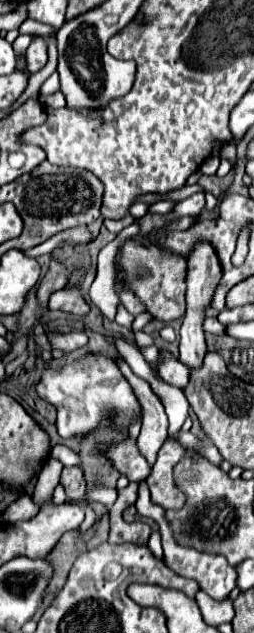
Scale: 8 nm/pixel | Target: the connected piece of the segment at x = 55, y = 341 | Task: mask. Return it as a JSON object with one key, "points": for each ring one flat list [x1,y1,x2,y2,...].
{"points":[[47,331,46,336,53,349,60,349,65,353,72,352,85,346,88,342,87,336,79,331,70,331,67,334,55,334]]}

